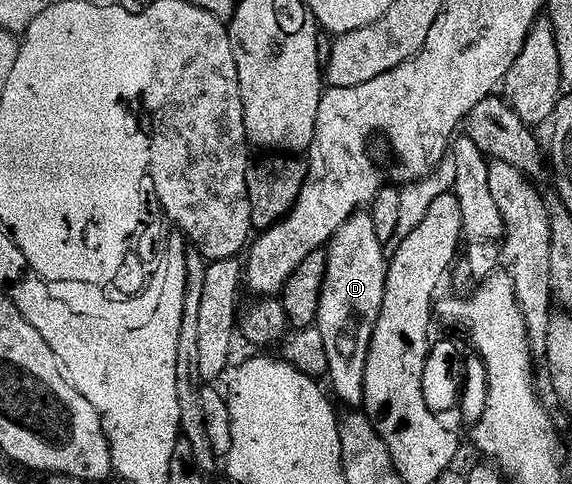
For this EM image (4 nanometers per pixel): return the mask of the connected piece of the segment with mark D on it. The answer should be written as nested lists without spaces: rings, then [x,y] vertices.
[[[357,212],[350,216],[350,220],[346,220],[346,224],[342,224],[342,228],[338,228],[338,232],[332,237],[332,241],[328,243],[326,247],[326,253],[328,256],[328,263],[326,264],[326,276],[324,277],[324,287],[320,293],[320,307],[316,313],[316,320],[314,326],[321,330],[323,343],[326,346],[326,355],[329,360],[329,370],[327,374],[327,381],[332,381],[331,393],[335,395],[337,399],[341,398],[342,401],[348,405],[348,408],[360,408],[364,405],[364,377],[366,376],[366,360],[368,359],[368,349],[372,343],[372,337],[374,336],[374,328],[376,322],[380,319],[380,313],[382,312],[382,304],[384,303],[384,289],[386,288],[386,280],[388,279],[388,262],[386,261],[386,254],[384,258],[384,250],[386,250],[385,243],[378,240],[378,236],[374,233],[374,220],[371,213]]]

